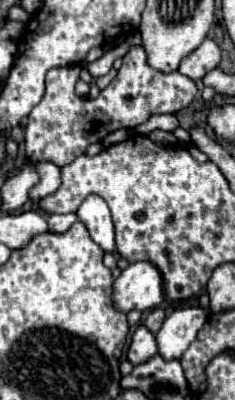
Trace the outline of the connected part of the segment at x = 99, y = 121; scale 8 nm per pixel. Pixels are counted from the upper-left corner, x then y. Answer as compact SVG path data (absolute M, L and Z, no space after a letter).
M131 46L123 58L123 66L113 78L113 82L101 90L97 98L81 98L75 94L75 85L79 79L80 66L69 66L69 68L53 68L47 72L47 90L43 100L31 110L29 114L29 124L25 126L25 152L29 160L47 160L57 166L65 166L73 162L77 156L81 156L89 144L101 142L107 134L119 130L119 128L135 128L143 124L143 120L149 120L153 114L173 114L191 104L195 98L197 86L195 80L189 76L183 76L179 72L163 74L153 70L147 64L145 50L143 46Z

